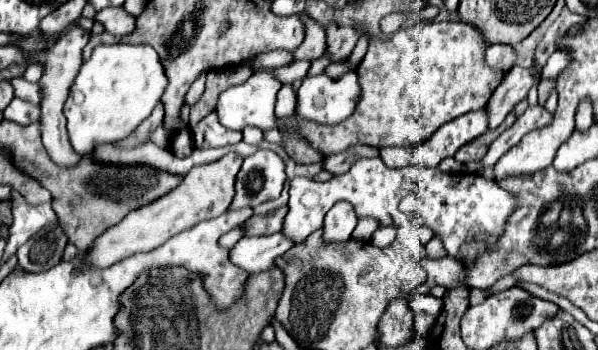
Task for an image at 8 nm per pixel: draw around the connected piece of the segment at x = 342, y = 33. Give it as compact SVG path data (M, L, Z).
M329 25L327 27L327 43L329 43L329 53L333 55L335 61L345 61L357 39L359 39L359 31L353 27L337 27L337 25Z

